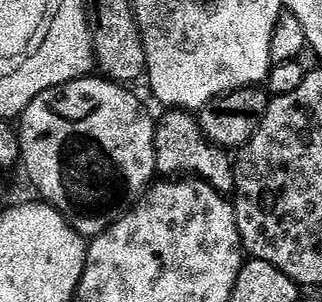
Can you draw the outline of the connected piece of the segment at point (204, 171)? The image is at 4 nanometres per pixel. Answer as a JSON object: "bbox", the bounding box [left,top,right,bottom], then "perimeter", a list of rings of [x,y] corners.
{"bbox":[154,109,236,197],"perimeter":[[[168,109],[163,112],[164,116],[159,116],[156,125],[156,136],[154,137],[154,149],[156,150],[156,170],[164,177],[191,177],[200,179],[204,183],[209,183],[214,190],[221,195],[228,197],[236,190],[236,168],[234,159],[225,148],[219,147],[217,143],[212,143],[200,127],[199,118],[191,111],[181,111],[179,109]]]}

